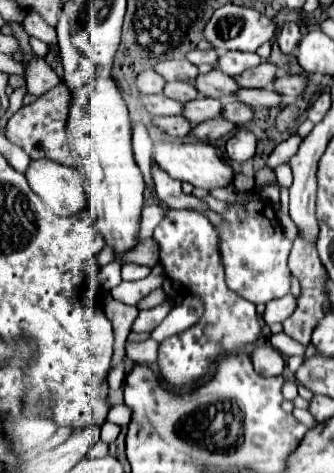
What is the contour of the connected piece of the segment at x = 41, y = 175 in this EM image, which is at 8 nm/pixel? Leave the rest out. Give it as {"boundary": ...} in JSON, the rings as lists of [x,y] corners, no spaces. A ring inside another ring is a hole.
{"boundary":[[[40,158],[30,162],[24,176],[44,206],[58,216],[78,214],[88,206],[84,178],[72,166]]]}

